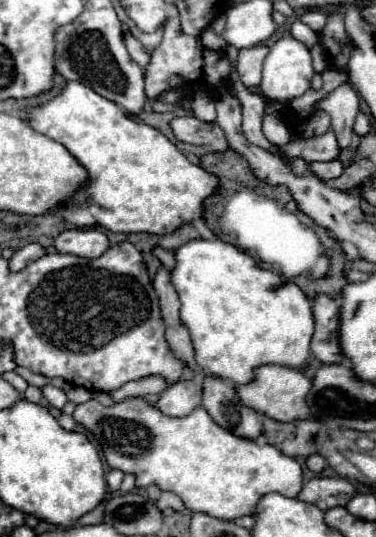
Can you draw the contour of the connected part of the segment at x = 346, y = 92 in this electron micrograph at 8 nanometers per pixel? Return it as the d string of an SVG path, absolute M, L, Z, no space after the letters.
M341 84L329 96L323 96L315 108L325 110L331 116L331 130L337 136L341 148L347 148L353 140L353 122L359 112L359 98L349 84Z

